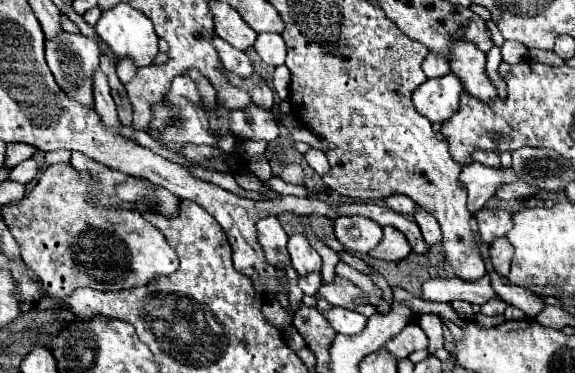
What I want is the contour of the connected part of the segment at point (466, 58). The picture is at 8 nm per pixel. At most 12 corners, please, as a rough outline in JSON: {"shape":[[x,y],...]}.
{"shape":[[458,38],[452,72],[482,102],[498,90],[486,74],[486,54]]}

